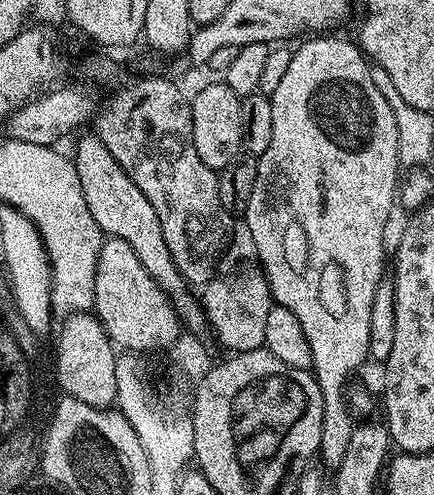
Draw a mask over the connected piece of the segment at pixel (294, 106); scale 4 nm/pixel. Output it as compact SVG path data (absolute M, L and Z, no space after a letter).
M313 35L310 41L302 40L301 46L292 50L293 58L288 64L287 73L275 88L271 97L271 144L261 157L256 158L257 174L255 175L255 191L251 191L251 203L247 203L243 214L245 225L249 228L249 237L253 240L253 249L257 252L260 268L263 270L269 289L273 293L274 302L278 306L291 311L302 325L303 334L310 344L313 363L311 372L316 377L321 394L323 395L323 435L319 461L336 471L339 463L343 463L343 455L351 443L351 435L355 428L355 421L351 416L350 402L347 400L347 390L344 385L348 383L349 376L360 367L369 357L369 336L371 335L371 307L375 299L375 291L387 273L387 253L385 257L385 228L389 225L389 212L399 197L399 137L396 134L395 115L388 106L387 99L379 93L371 79L371 65L364 53L352 40L344 41L341 35Z

